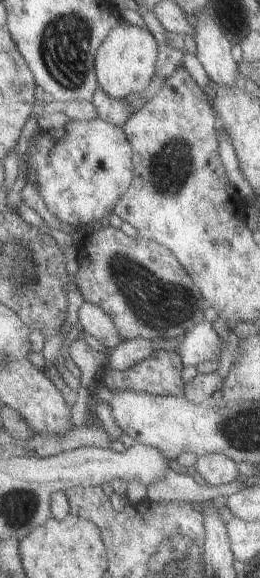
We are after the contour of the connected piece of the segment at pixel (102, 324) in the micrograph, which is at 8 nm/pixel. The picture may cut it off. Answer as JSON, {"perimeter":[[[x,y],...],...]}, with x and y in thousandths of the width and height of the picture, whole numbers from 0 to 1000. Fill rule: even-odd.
{"perimeter":[[[323,519],[296,540],[292,561],[335,578],[365,581],[412,606],[450,602],[473,592],[473,581],[450,574],[435,554],[369,526]]]}

